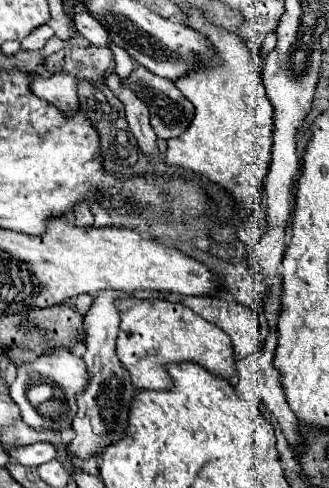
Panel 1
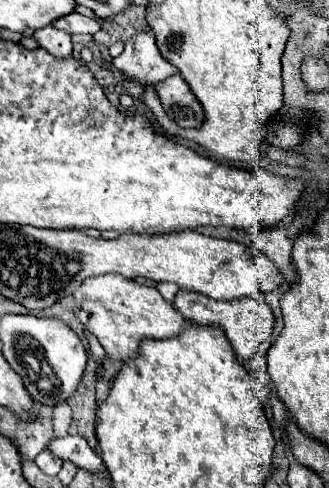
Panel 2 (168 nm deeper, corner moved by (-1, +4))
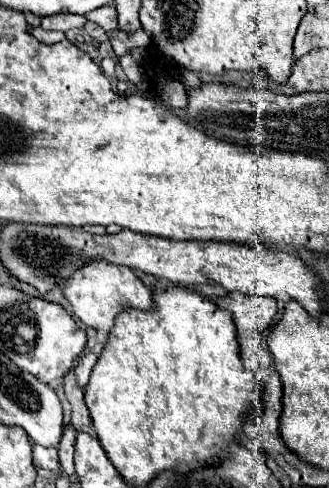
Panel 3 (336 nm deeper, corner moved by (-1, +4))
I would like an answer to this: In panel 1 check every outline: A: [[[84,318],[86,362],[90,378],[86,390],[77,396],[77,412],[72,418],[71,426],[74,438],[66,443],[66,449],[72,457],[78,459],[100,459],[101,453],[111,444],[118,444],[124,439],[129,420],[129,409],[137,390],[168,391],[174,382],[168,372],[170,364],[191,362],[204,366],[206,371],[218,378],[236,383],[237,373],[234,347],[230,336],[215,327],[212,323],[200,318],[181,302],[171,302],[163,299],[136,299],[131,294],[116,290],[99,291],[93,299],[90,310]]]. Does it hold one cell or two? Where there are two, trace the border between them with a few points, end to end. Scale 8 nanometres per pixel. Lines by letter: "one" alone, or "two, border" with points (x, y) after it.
A: two, border (131, 296), (121, 299), (116, 304), (120, 322), (114, 347), (117, 358), (137, 389)

